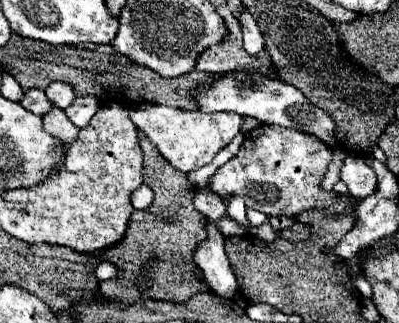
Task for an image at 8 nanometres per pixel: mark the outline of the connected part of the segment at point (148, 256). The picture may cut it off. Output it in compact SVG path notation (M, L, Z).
M141 130L139 142L145 154L143 182L153 190L155 200L147 210L135 210L129 220L125 238L97 256L99 262L113 262L119 268L119 274L101 282L99 290L101 296L117 298L121 302L135 302L137 298L187 302L193 294L209 290L201 268L193 260L197 246L207 240L207 220L193 206L197 186L189 182L185 172L173 168L165 160Z

